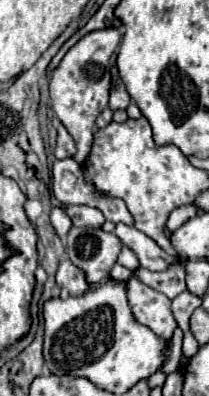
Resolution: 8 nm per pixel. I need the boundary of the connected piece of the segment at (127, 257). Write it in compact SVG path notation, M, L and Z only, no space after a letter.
M123 246L118 257L118 263L128 267L128 269L138 269L138 259L131 249L128 249L127 246Z

